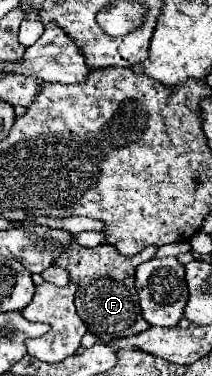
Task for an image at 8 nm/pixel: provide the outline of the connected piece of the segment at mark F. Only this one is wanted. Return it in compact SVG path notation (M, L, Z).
M73 245L67 249L67 253L55 263L69 271L71 281L77 285L77 313L85 321L87 329L97 335L101 341L119 339L119 337L131 337L149 327L149 323L141 317L139 311L139 295L135 289L135 269L143 261L153 259L157 253L155 245L149 245L141 249L137 255L121 255L111 245L99 245L99 247L81 247Z

